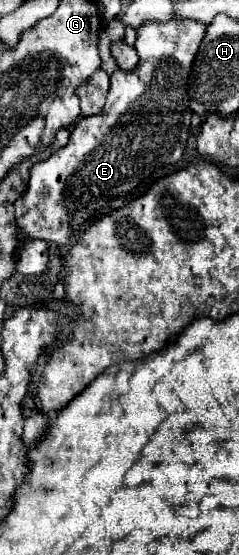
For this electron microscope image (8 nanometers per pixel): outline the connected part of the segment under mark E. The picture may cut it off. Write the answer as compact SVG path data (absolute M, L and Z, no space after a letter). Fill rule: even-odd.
M170 19L166 23L144 23L136 29L137 39L134 48L139 61L134 71L124 73L122 69L110 75L110 89L106 95L106 105L98 115L82 117L76 121L74 131L70 133L68 145L54 151L46 161L32 165L30 181L22 197L16 199L16 225L20 225L20 237L42 239L50 245L68 245L72 235L82 229L88 229L92 221L110 211L114 193L134 193L138 187L146 185L154 169L174 165L180 161L186 141L190 137L190 97L188 97L188 77L192 61L198 53L200 41L204 39L206 25L200 21L180 21Z

